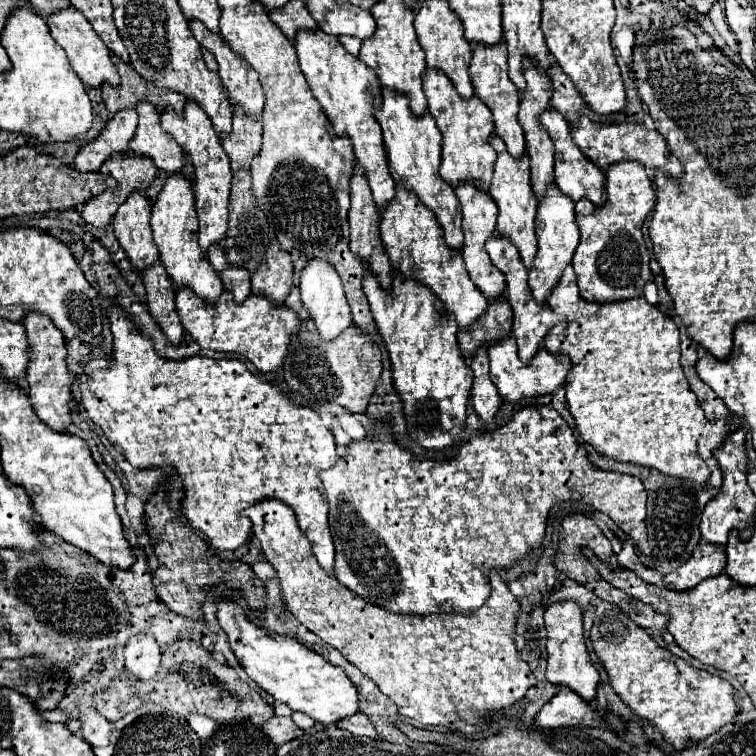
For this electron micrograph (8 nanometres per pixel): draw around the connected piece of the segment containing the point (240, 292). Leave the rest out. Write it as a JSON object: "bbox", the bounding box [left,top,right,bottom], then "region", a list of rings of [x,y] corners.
{"bbox":[220,262,252,302],"region":[[[228,262],[224,264],[224,270],[220,272],[222,284],[226,290],[234,292],[236,302],[244,302],[250,296],[250,278],[252,274],[246,268],[232,268]]]}

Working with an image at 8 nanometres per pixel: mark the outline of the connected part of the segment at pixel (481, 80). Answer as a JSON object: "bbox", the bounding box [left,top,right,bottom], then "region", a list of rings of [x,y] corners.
{"bbox":[470,40,524,158],"region":[[[504,40],[500,44],[494,44],[492,48],[484,48],[482,44],[476,46],[472,60],[470,60],[470,78],[474,84],[474,94],[486,102],[486,106],[494,114],[494,132],[504,140],[508,152],[514,158],[520,158],[524,154],[524,132],[518,124],[518,108],[520,108],[520,94],[518,88],[508,78],[508,64],[506,64],[506,44]]]}

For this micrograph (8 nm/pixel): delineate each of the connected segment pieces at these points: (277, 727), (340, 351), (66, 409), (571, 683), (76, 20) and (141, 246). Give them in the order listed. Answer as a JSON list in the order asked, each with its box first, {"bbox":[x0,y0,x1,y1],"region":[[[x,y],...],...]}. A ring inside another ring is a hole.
[{"bbox":[264,716,304,744],"region":[[[272,716],[266,724],[264,724],[264,732],[266,736],[272,740],[272,744],[284,744],[290,742],[294,738],[298,738],[300,734],[304,734],[302,728],[298,728],[292,718],[280,718],[280,716]]]},{"bbox":[284,318,380,412],"region":[[[308,318],[300,324],[296,336],[292,336],[288,356],[284,358],[284,380],[290,392],[310,408],[322,404],[340,404],[350,412],[364,412],[380,372],[380,350],[372,336],[360,330],[356,324],[348,326],[336,340],[322,340],[312,324],[312,318]],[[360,344],[364,344],[364,348]]]},{"bbox":[24,312,74,432],"region":[[[32,312],[24,320],[26,332],[28,332],[28,348],[30,348],[30,360],[26,368],[26,380],[30,384],[30,400],[40,420],[44,420],[52,430],[66,432],[66,426],[70,420],[70,388],[74,382],[74,376],[66,368],[66,340],[64,334],[48,320],[48,316]]]},{"bbox":[544,600,598,700],"region":[[[562,600],[552,604],[544,612],[544,622],[548,630],[548,670],[546,680],[556,686],[568,686],[584,700],[592,700],[598,686],[598,670],[590,660],[588,648],[584,644],[584,622],[578,604],[573,601]]]},{"bbox":[46,6,120,88],"region":[[[74,6],[56,10],[54,14],[50,14],[46,18],[46,24],[50,28],[52,38],[66,50],[66,56],[74,68],[74,72],[80,76],[80,80],[86,86],[100,86],[104,82],[110,82],[114,88],[118,88],[120,84],[120,76],[116,72],[114,62],[110,60],[110,50],[102,44],[100,36],[94,32],[94,28],[90,26],[90,22],[86,20],[86,16],[82,16],[80,10],[76,10]]]},{"bbox":[112,192,158,270],"region":[[[132,192],[132,196],[118,208],[112,222],[120,246],[138,270],[144,270],[158,260],[156,244],[152,244],[150,212],[152,204],[144,192]]]}]

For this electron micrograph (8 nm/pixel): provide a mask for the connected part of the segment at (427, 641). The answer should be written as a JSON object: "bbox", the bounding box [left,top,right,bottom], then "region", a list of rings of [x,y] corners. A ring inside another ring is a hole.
{"bbox":[246,498,534,734],"region":[[[266,498],[250,506],[246,514],[252,520],[252,532],[262,546],[264,558],[276,570],[276,576],[280,580],[280,596],[286,610],[296,616],[296,620],[304,624],[310,632],[314,632],[326,644],[336,648],[350,664],[354,664],[368,678],[372,678],[376,686],[398,704],[398,712],[402,716],[408,716],[422,726],[442,726],[448,730],[460,730],[464,734],[470,734],[486,728],[486,724],[490,722],[488,712],[508,708],[514,702],[522,700],[528,688],[534,684],[532,670],[520,658],[512,640],[514,622],[520,614],[520,604],[496,570],[490,572],[490,598],[482,608],[468,616],[400,616],[376,608],[366,600],[360,600],[360,596],[354,596],[354,592],[342,588],[332,574],[324,572],[316,556],[312,554],[308,538],[298,528],[294,510],[282,500]]]}

